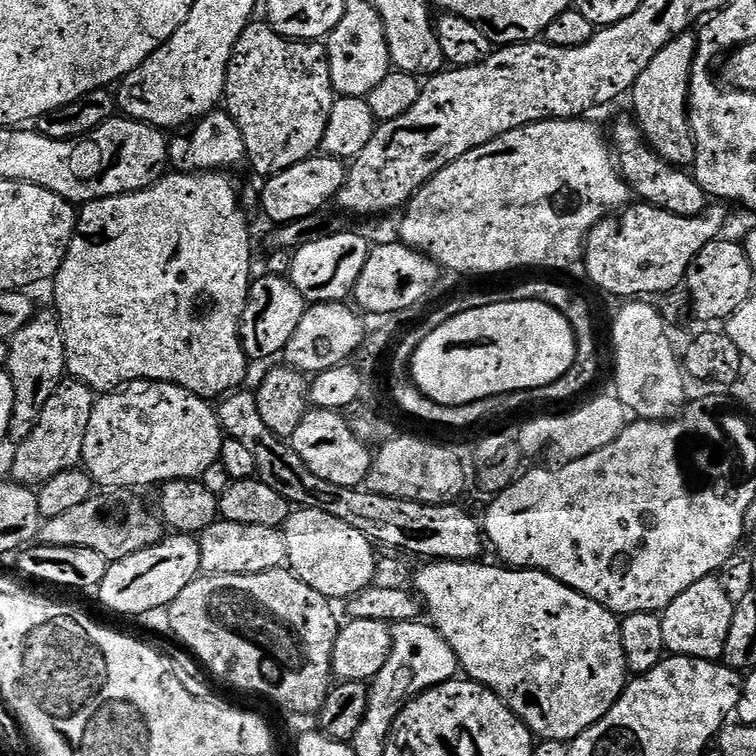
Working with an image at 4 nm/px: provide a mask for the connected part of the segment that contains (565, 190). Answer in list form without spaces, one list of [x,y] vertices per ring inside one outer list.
[[[573,118],[570,120],[540,120],[536,124],[527,124],[521,128],[510,130],[446,165],[440,173],[432,176],[417,190],[415,196],[408,201],[403,209],[404,217],[400,220],[399,239],[417,252],[431,256],[441,269],[449,268],[452,272],[469,272],[472,276],[492,276],[495,272],[512,272],[515,268],[568,268],[572,263],[583,257],[588,236],[600,220],[609,219],[619,213],[629,203],[630,189],[624,179],[613,149],[609,141],[588,121],[588,118]]]

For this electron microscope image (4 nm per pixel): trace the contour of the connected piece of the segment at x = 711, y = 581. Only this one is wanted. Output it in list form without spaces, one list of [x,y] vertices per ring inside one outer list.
[[[710,575],[706,579],[699,579],[687,587],[660,614],[665,651],[675,656],[721,661],[724,657],[726,639],[729,638],[730,626],[733,625],[734,608],[735,603],[722,589],[719,577]]]

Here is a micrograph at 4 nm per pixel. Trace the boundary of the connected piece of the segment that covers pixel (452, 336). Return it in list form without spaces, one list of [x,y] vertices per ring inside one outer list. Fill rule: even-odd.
[[[521,298],[521,300],[500,300],[497,304],[484,304],[481,308],[465,307],[462,314],[458,314],[454,318],[450,318],[450,322],[438,326],[438,330],[434,330],[434,334],[427,336],[413,351],[410,357],[410,379],[419,388],[420,393],[430,397],[435,404],[445,404],[451,408],[457,408],[463,404],[473,404],[479,400],[485,400],[491,396],[504,396],[507,392],[528,394],[537,388],[552,384],[558,378],[562,378],[566,374],[566,370],[570,370],[570,366],[574,366],[575,357],[576,335],[574,330],[570,326],[570,322],[566,322],[564,315],[558,310],[554,310],[554,306],[527,298]]]

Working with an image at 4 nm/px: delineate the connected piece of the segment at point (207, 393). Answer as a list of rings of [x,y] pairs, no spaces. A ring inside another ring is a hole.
[[[177,172],[161,176],[157,184],[150,185],[149,188],[143,188],[140,192],[127,192],[121,196],[111,196],[110,198],[102,198],[101,200],[92,200],[89,204],[83,205],[79,209],[76,217],[76,233],[72,236],[72,241],[68,247],[66,258],[62,262],[62,266],[56,271],[54,277],[54,285],[56,284],[56,306],[54,312],[58,317],[61,326],[61,332],[65,338],[65,362],[67,364],[67,375],[74,380],[80,380],[88,388],[97,394],[107,394],[117,391],[126,384],[132,383],[133,380],[157,380],[158,382],[166,382],[167,384],[177,384],[186,390],[190,390],[195,396],[201,396],[204,400],[215,401],[215,396],[219,398],[227,397],[229,394],[237,391],[241,387],[240,384],[248,376],[248,364],[250,358],[244,352],[244,344],[242,343],[242,333],[240,331],[240,319],[244,317],[244,311],[248,305],[248,290],[252,287],[254,279],[254,271],[252,272],[252,236],[248,233],[248,220],[245,209],[242,207],[241,197],[238,195],[238,188],[232,185],[231,175],[219,172]]]

